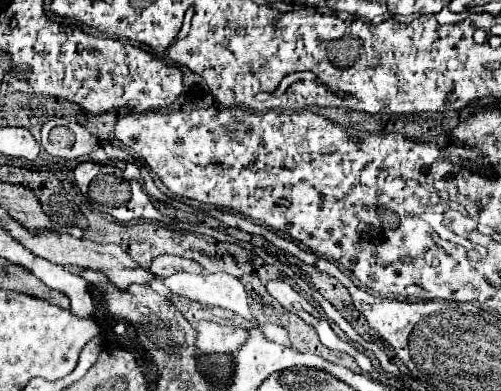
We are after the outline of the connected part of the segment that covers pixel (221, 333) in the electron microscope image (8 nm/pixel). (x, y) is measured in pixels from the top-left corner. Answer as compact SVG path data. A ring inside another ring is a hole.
M197 322L195 324L195 346L209 354L209 352L225 352L231 354L235 348L241 348L243 340L247 340L249 332L237 326L221 326L215 322Z

